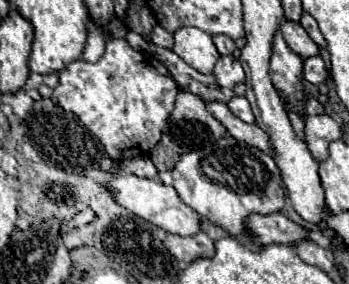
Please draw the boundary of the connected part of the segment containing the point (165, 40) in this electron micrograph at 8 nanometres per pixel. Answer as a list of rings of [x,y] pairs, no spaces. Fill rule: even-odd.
[[[160,25],[154,27],[154,31],[152,31],[150,37],[152,37],[152,43],[154,43],[154,45],[166,47],[166,49],[172,49],[172,45],[174,45],[174,35],[168,33],[166,29],[162,29]]]

